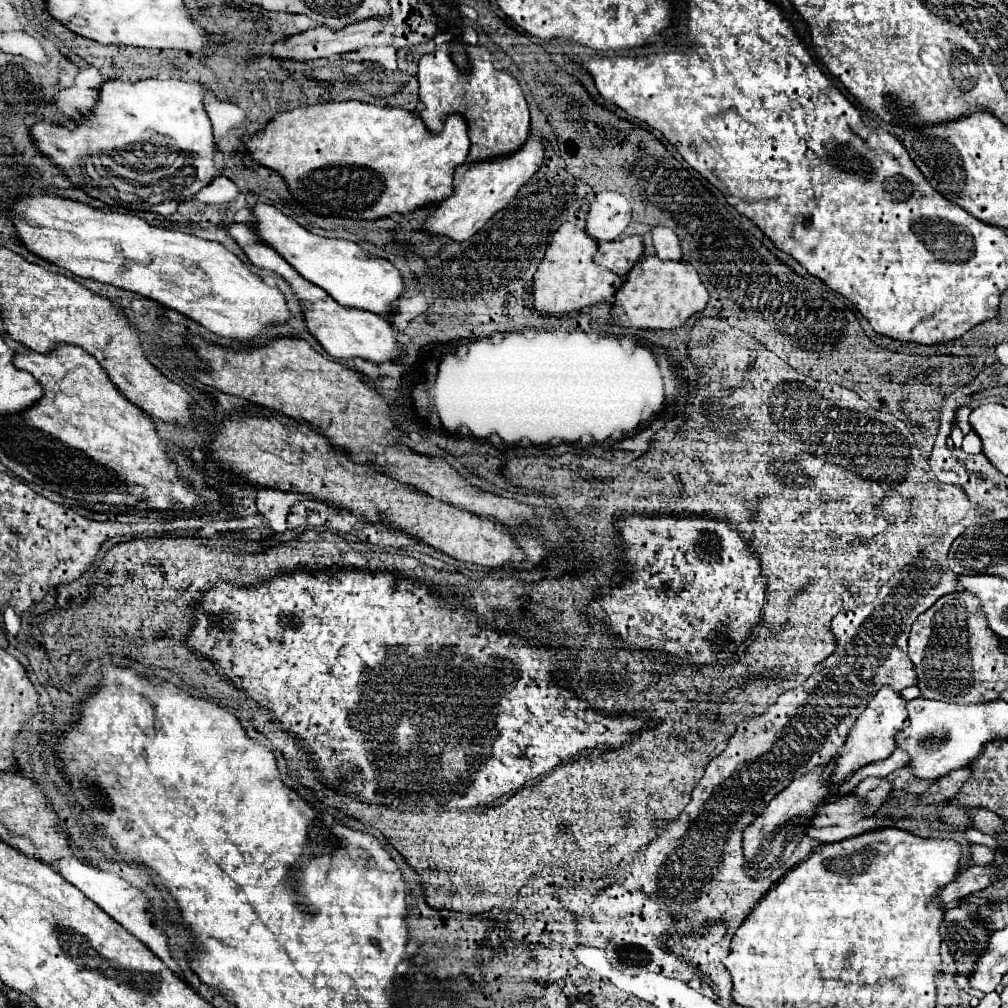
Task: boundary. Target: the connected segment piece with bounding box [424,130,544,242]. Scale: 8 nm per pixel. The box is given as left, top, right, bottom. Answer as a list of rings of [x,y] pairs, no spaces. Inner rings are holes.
[[[530,130],[528,140],[522,144],[522,148],[514,150],[508,156],[490,158],[482,162],[464,162],[462,166],[456,168],[456,174],[454,174],[454,194],[438,204],[436,212],[426,220],[424,228],[430,234],[442,234],[458,242],[468,240],[498,210],[510,204],[516,192],[538,172],[542,162],[544,162],[544,146],[538,130]]]

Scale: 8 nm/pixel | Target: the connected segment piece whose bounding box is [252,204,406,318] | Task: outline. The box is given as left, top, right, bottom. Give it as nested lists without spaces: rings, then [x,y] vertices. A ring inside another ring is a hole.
[[[256,204],[252,212],[256,216],[256,230],[260,240],[276,248],[278,254],[284,256],[298,274],[302,274],[312,284],[318,284],[320,288],[324,288],[338,304],[370,310],[384,318],[392,316],[394,302],[406,290],[404,278],[392,262],[368,254],[356,242],[318,236],[306,230],[304,226],[300,226],[296,220],[292,220],[290,216],[286,216],[274,206]]]

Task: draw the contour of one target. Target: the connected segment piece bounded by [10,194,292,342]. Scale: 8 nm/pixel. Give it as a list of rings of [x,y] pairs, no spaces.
[[[24,196],[12,212],[16,232],[30,252],[76,276],[152,298],[218,336],[252,342],[270,326],[292,318],[280,288],[268,286],[220,242],[156,228],[132,214],[104,212],[58,196]]]

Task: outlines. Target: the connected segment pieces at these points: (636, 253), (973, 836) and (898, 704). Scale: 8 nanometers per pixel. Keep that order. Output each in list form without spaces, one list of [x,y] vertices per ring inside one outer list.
[[[626,236],[622,240],[598,242],[598,252],[594,256],[594,262],[600,266],[606,266],[618,276],[624,276],[634,268],[634,264],[642,258],[642,254],[644,254],[642,238]]]
[[[969,828],[966,831],[966,839],[973,844],[982,844],[993,850],[999,849],[999,844],[994,838],[981,833],[974,828]]]
[[[880,688],[876,692],[876,696],[868,702],[866,710],[862,712],[862,716],[856,720],[856,724],[852,726],[852,730],[848,732],[846,744],[842,754],[836,758],[836,768],[832,772],[832,780],[840,782],[844,780],[844,776],[848,776],[850,772],[856,772],[858,768],[870,764],[870,762],[878,762],[878,760],[886,760],[894,750],[896,750],[896,734],[906,728],[908,724],[908,712],[906,712],[906,698],[902,698],[900,692],[894,692],[892,688]]]

